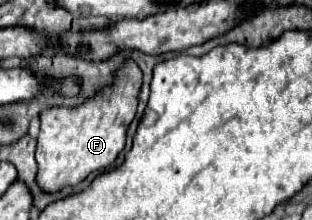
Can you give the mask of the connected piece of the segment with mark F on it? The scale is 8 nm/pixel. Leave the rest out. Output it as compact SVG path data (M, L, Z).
M127 61L117 73L115 85L103 89L97 99L75 109L47 109L41 113L41 133L37 141L37 185L43 193L57 193L65 187L79 185L89 173L109 169L119 151L125 147L127 127L135 117L137 93L141 89L141 69Z

